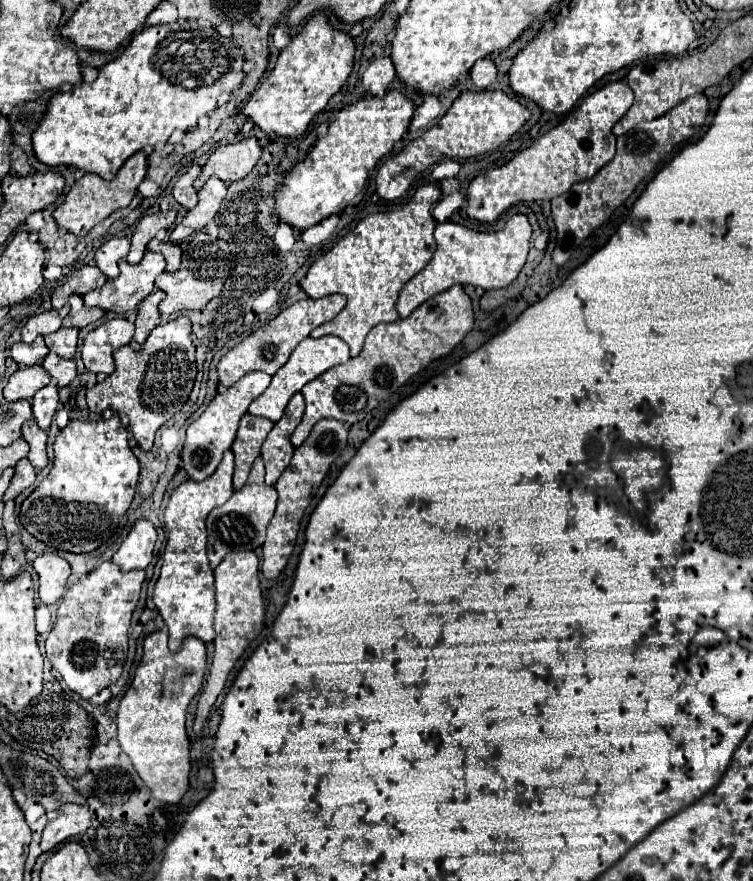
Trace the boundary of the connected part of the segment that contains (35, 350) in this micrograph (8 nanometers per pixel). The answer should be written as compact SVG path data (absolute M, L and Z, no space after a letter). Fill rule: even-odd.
M41 336L35 338L35 342L31 342L31 344L19 342L19 344L13 344L11 346L11 358L19 366L35 366L35 364L41 364L47 354L49 354L49 348L45 346L45 340Z

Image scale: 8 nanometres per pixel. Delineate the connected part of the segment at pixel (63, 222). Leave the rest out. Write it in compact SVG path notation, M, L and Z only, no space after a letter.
M137 152L133 154L117 172L117 176L107 182L103 178L99 178L97 174L85 174L81 180L77 180L73 184L73 188L69 190L69 194L65 196L63 204L59 204L53 212L53 218L57 220L59 226L63 226L67 232L73 232L77 236L85 236L95 224L99 224L101 220L105 220L109 214L113 214L119 208L129 206L129 202L133 200L133 196L137 194L137 186L141 184L141 180L145 178L147 172L147 156L145 152Z

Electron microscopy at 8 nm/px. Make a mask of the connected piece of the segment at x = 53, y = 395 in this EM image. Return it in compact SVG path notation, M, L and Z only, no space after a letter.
M53 380L33 396L33 400L31 400L33 416L37 420L37 426L41 426L43 430L49 428L49 424L55 416L55 410L57 410L57 402L59 402L57 384Z

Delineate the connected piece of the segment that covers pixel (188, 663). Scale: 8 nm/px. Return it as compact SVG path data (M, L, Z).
M167 628L149 634L143 642L143 658L117 710L121 750L131 758L151 794L167 804L177 804L189 788L191 758L185 714L191 698L201 688L205 664L205 644L199 638L187 638L181 650L171 654L167 648Z

